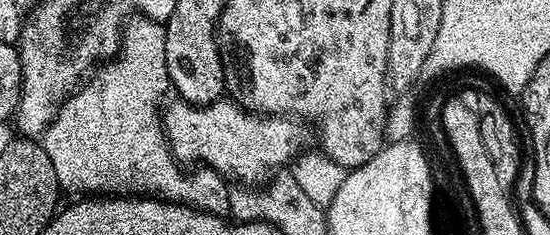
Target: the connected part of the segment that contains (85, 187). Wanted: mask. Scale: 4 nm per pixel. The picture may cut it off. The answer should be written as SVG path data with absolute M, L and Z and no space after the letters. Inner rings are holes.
M144 17L130 18L128 22L126 22L123 28L123 34L121 35L119 57L114 57L108 60L108 62L106 62L104 65L98 66L96 70L94 70L92 74L90 74L88 78L86 78L84 82L82 82L80 86L78 86L77 90L72 92L72 94L70 94L68 98L66 98L65 102L62 103L61 107L58 109L57 116L55 116L55 118L53 119L53 122L50 123L49 126L46 127L43 132L43 146L45 148L45 152L47 153L47 157L51 157L51 165L55 168L55 177L57 178L58 188L60 188L62 192L81 191L77 193L105 193L105 192L121 193L121 192L124 192L124 191L121 191L124 189L124 187L130 187L130 189L133 190L130 192L133 192L133 193L148 193L150 196L163 199L169 203L186 203L186 205L188 205L189 207L196 207L198 211L207 211L211 215L220 215L222 217L228 216L229 215L229 193L230 193L231 187L230 187L230 184L228 185L225 184L225 183L228 183L226 176L222 175L220 171L215 171L213 170L212 167L206 167L204 165L198 166L196 169L193 169L193 170L198 170L198 171L193 171L190 173L190 175L184 175L184 173L181 172L181 170L183 170L182 164L178 162L178 160L173 158L173 152L169 150L169 141L165 137L165 129L163 126L163 98L161 99L161 94L163 94L165 90L168 92L170 90L170 87L171 87L171 84L169 82L169 74L167 73L167 41L165 40L164 26L162 26L162 24L158 22L158 20L156 19L147 19Z

